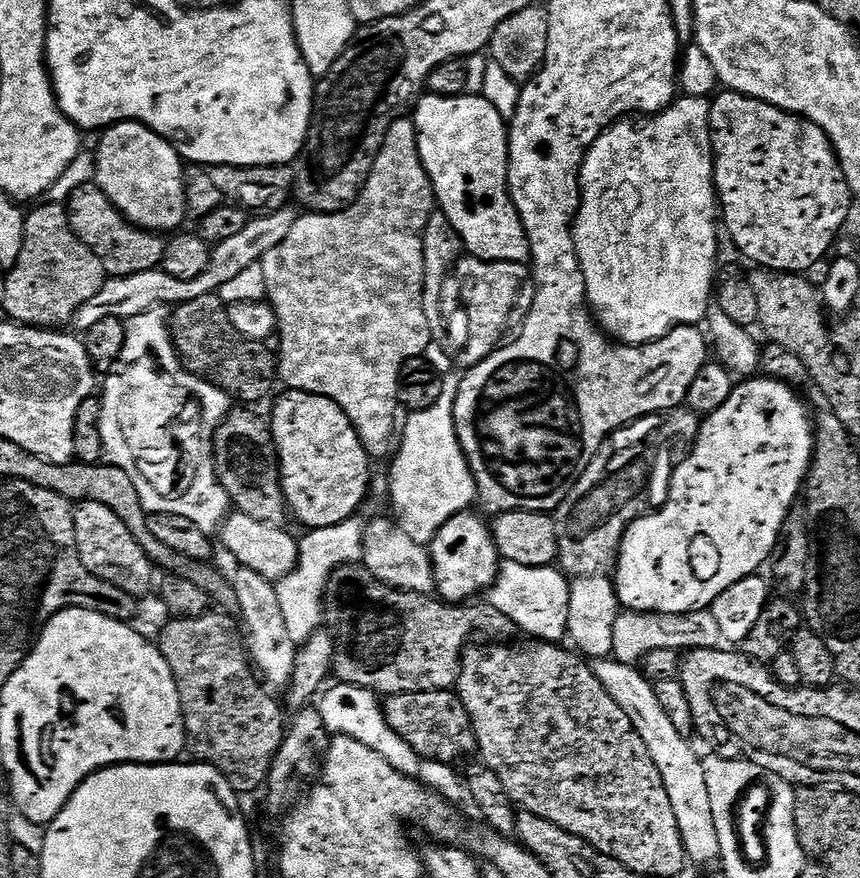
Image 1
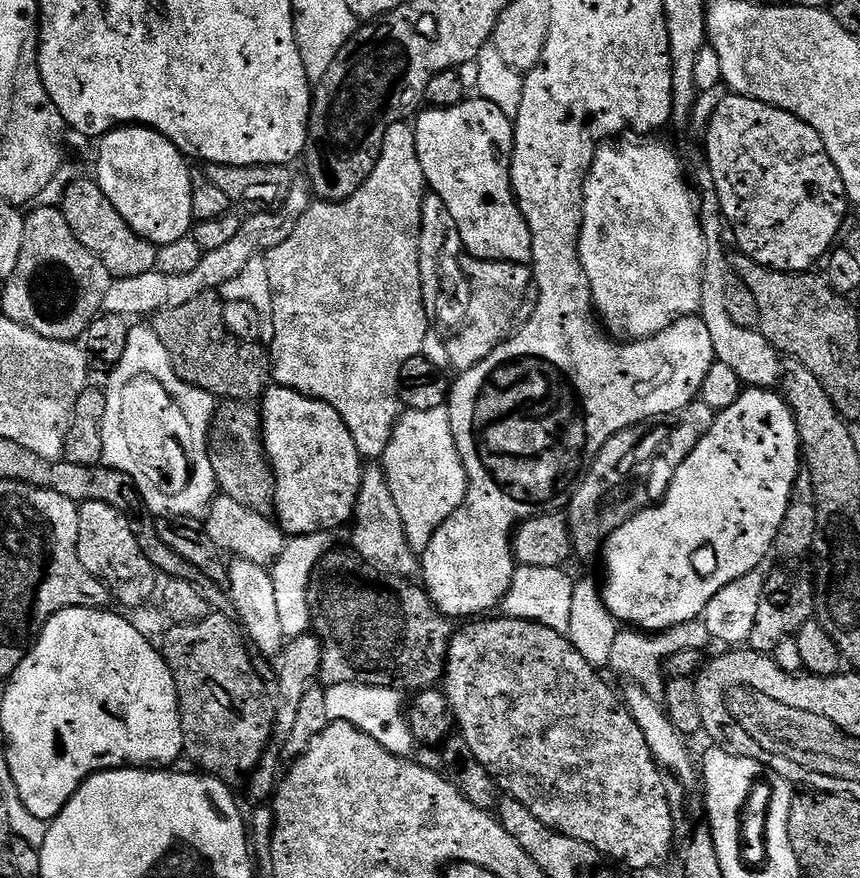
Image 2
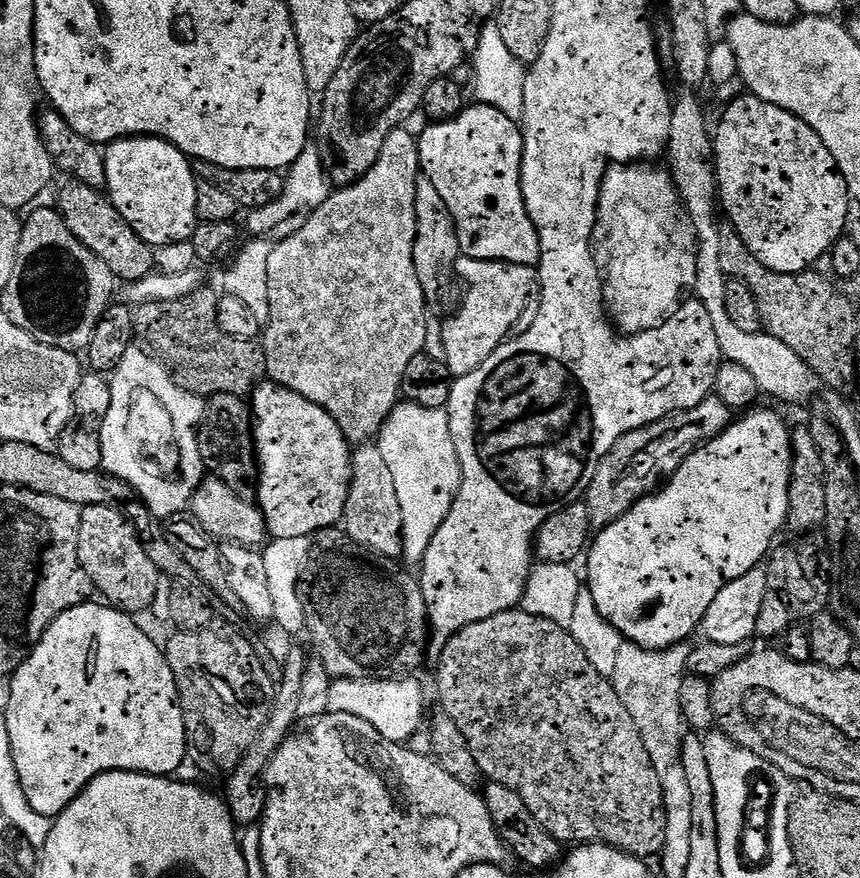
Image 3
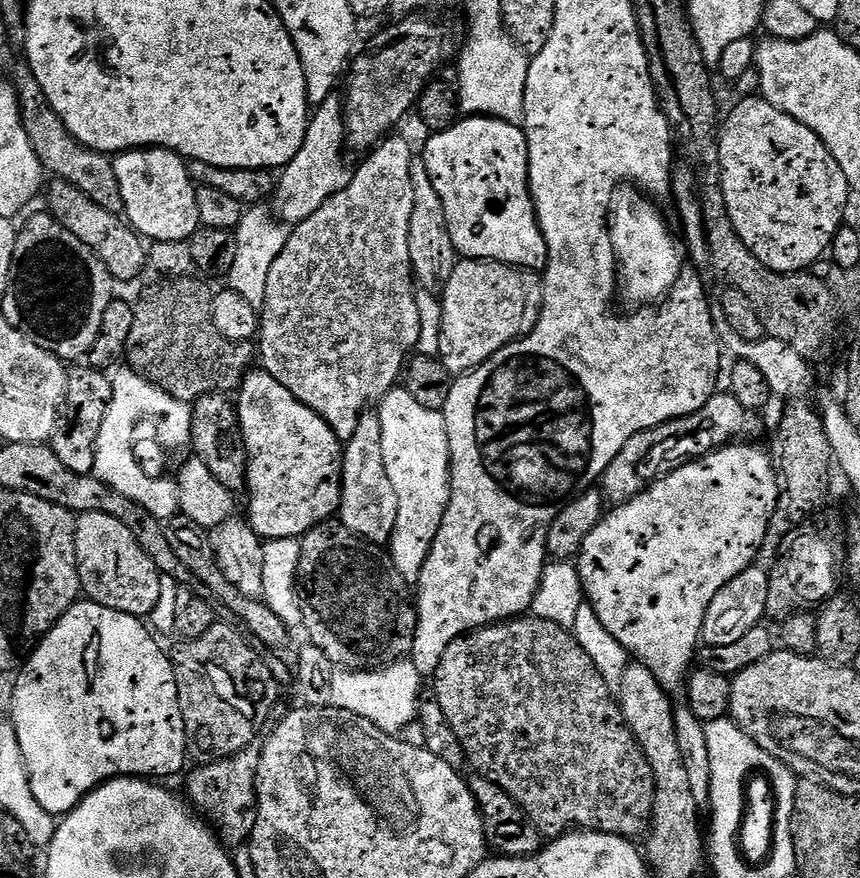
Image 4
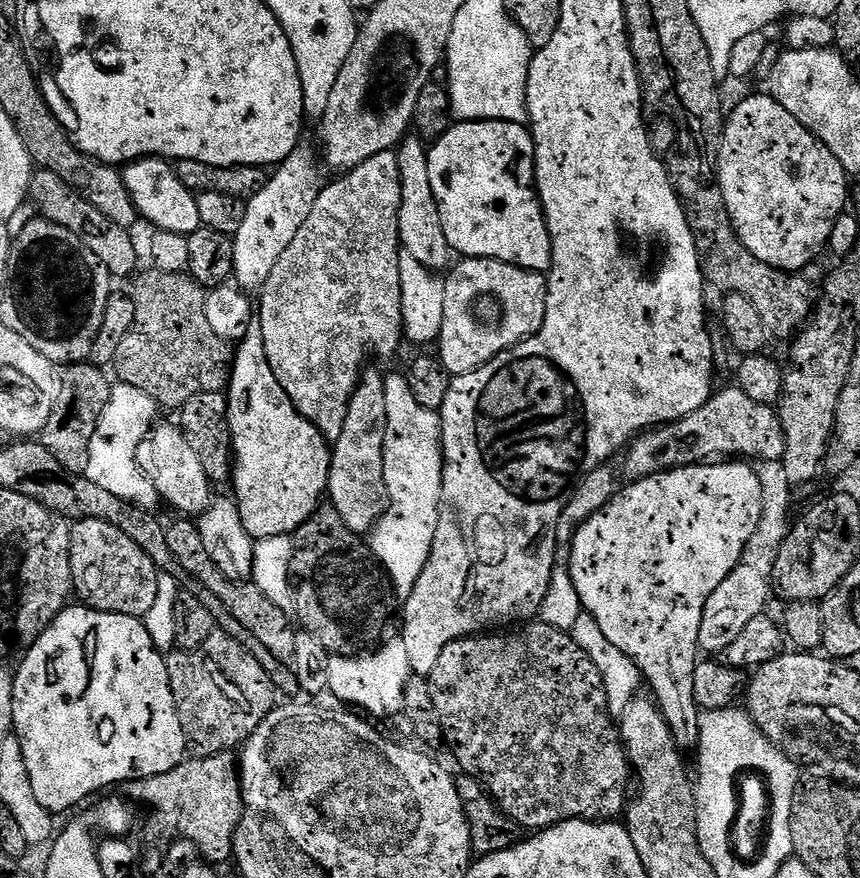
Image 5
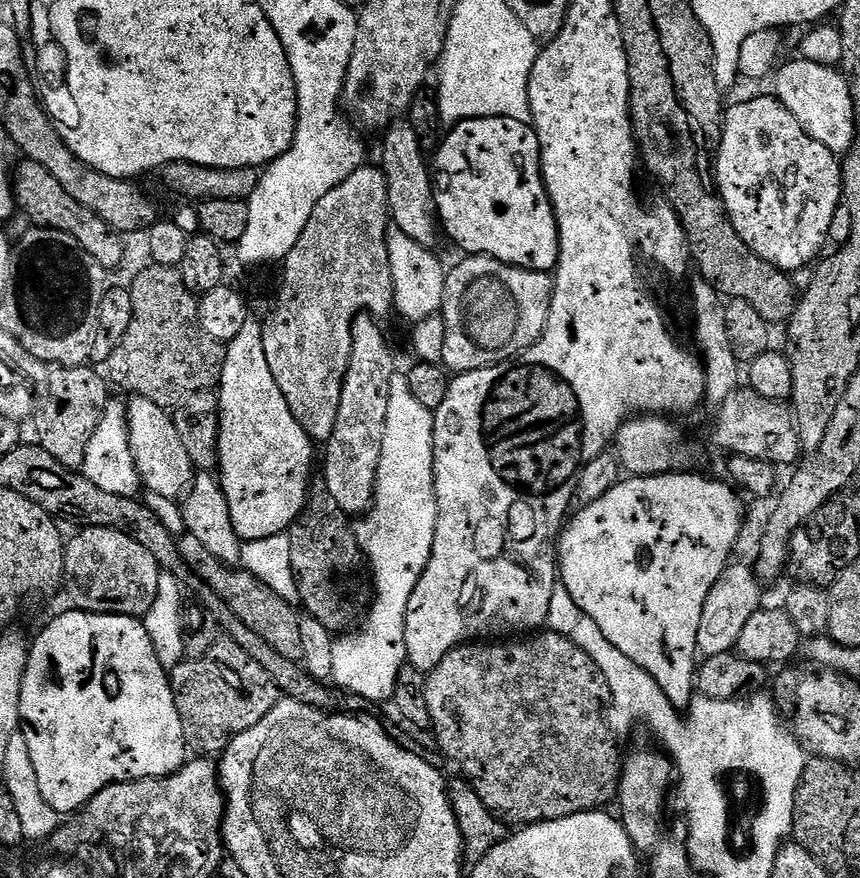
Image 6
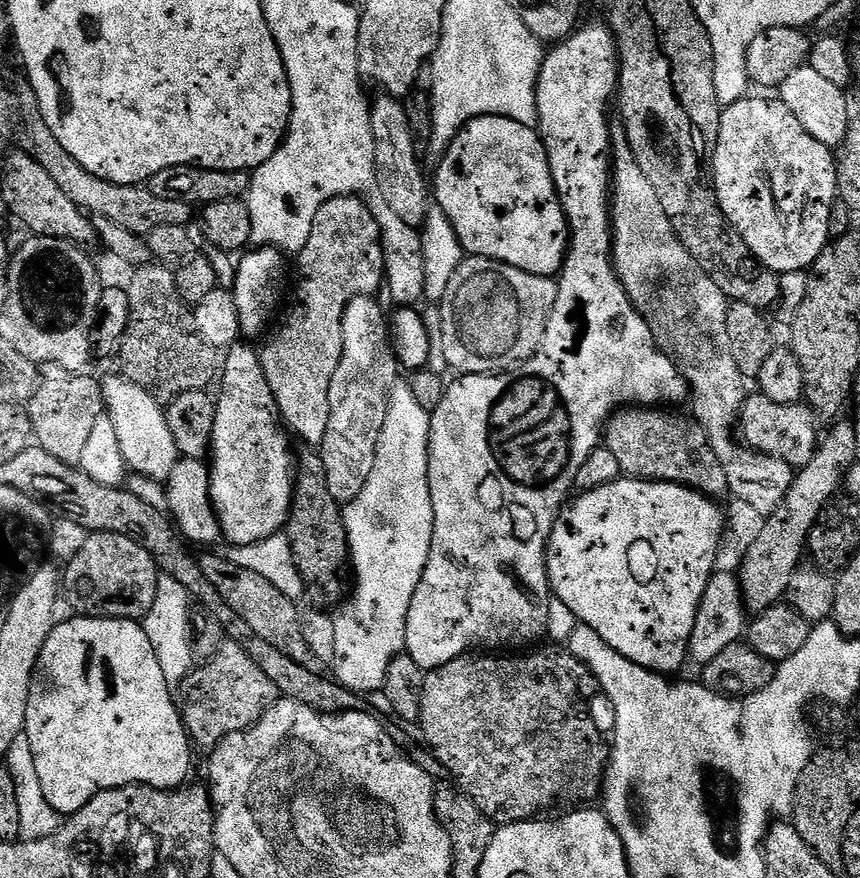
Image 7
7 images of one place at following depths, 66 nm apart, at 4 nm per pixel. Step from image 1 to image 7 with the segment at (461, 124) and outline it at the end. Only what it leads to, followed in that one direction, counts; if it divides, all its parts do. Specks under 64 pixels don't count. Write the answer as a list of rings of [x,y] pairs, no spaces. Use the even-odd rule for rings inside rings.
[[[479,116],[455,136],[452,143],[445,147],[439,157],[440,165],[436,168],[436,184],[434,180],[434,200],[450,218],[450,226],[454,226],[454,234],[458,234],[460,244],[465,253],[474,256],[484,256],[487,260],[497,260],[499,264],[509,264],[518,270],[526,270],[526,274],[538,274],[539,276],[555,277],[564,268],[564,260],[568,257],[570,233],[568,230],[568,218],[564,215],[564,207],[560,205],[560,199],[554,186],[554,178],[548,161],[548,151],[544,148],[539,131],[530,126],[522,126],[522,122],[514,122],[505,116]]]

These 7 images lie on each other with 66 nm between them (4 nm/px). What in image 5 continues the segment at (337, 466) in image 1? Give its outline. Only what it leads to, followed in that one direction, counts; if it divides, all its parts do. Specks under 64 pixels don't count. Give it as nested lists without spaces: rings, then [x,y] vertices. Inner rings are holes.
[[[254,322],[246,338],[235,345],[232,376],[228,379],[226,395],[234,457],[234,475],[230,484],[236,487],[234,499],[242,514],[242,526],[246,526],[246,534],[250,534],[253,541],[292,536],[317,512],[325,499],[332,448],[324,435],[310,421],[302,418],[302,414],[298,414],[294,402],[290,402],[278,378],[274,378],[274,370],[270,370],[266,346],[262,342],[262,326],[258,322]]]

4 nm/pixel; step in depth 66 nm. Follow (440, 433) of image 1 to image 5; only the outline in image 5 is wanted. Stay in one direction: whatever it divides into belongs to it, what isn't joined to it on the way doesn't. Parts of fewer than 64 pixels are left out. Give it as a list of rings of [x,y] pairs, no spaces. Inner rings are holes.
[[[385,375],[386,386],[386,442],[384,443],[384,481],[388,491],[388,509],[370,533],[370,547],[387,579],[401,597],[406,598],[418,582],[422,570],[432,553],[434,534],[438,530],[442,503],[442,474],[444,473],[444,448],[440,445],[440,417],[426,410],[410,394],[407,375]]]

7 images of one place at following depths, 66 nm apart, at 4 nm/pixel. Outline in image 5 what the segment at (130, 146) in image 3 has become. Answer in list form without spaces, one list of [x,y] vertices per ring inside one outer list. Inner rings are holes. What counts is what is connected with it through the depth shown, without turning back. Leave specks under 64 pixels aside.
[[[161,157],[136,160],[123,169],[122,175],[127,189],[130,190],[132,204],[135,206],[137,213],[143,219],[153,223],[159,231],[187,236],[190,233],[196,233],[201,228],[201,215],[198,211],[195,193],[189,191],[185,184],[181,182],[176,174],[175,167],[169,161]]]

